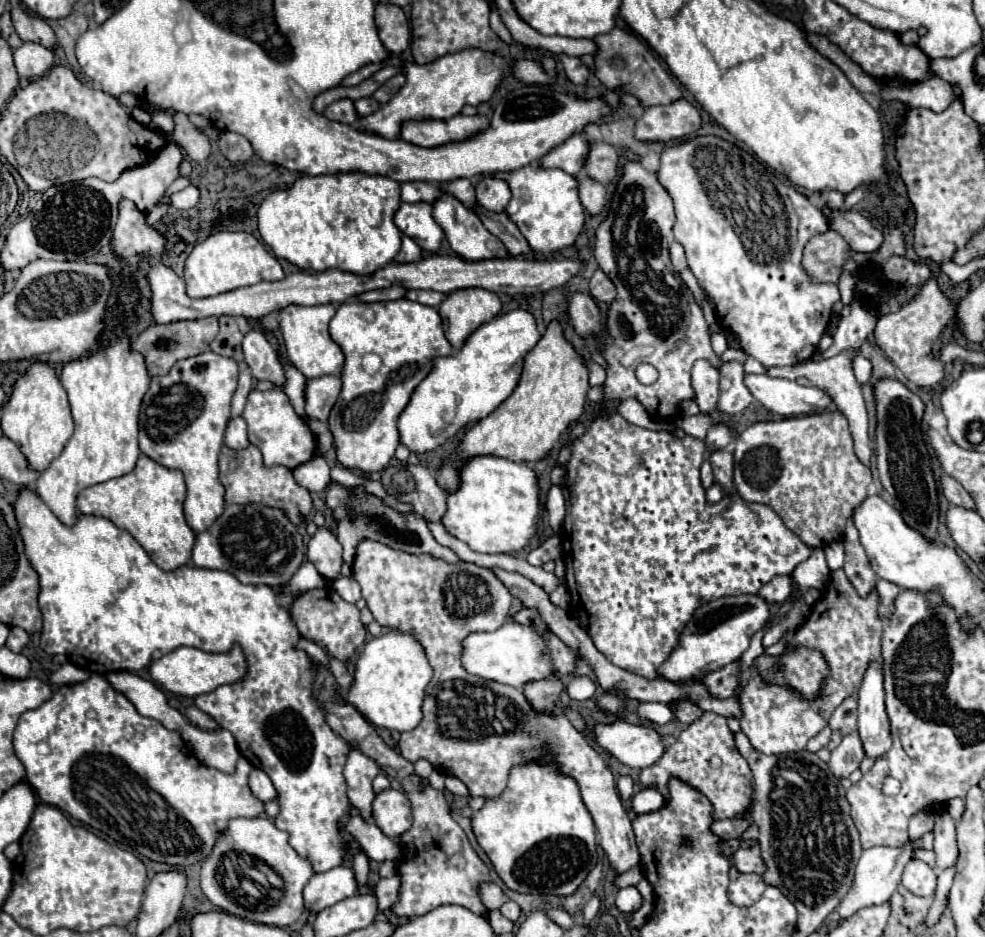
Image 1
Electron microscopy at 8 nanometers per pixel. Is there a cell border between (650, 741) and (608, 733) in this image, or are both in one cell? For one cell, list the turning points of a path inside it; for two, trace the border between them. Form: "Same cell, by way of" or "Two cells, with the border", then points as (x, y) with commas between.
Same cell, by way of (643, 737)

